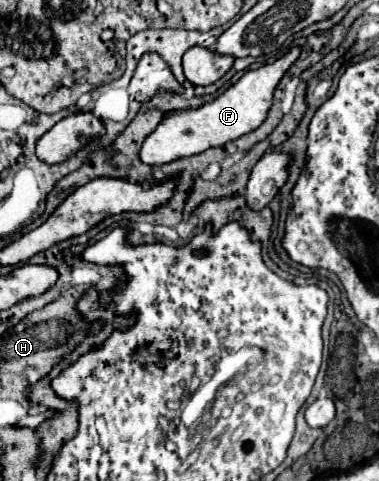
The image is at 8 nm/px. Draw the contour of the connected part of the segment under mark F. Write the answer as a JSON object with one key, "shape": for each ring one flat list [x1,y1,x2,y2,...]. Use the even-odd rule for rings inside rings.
{"shape":[[294,47,284,57,276,59,272,65,262,65,258,69,252,69,244,73,234,85,230,85,222,95,212,99,210,103,204,103,196,109,182,109,182,111,168,111,164,113,164,119,158,123,158,127,144,139,138,155,140,161,146,165,164,165,180,157,198,155,210,147,224,145,232,139,238,139,254,129,258,129,272,105,272,93,282,79,282,75,288,71,288,67,298,59,300,47]]}

